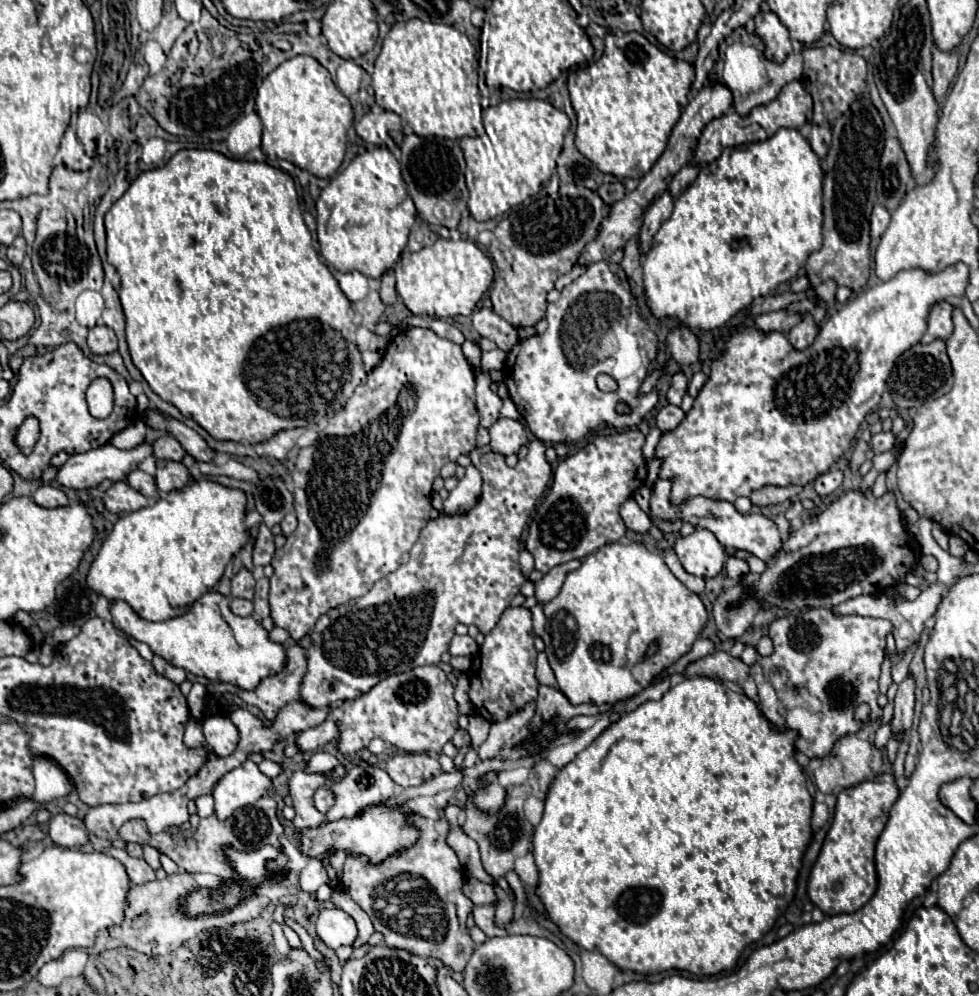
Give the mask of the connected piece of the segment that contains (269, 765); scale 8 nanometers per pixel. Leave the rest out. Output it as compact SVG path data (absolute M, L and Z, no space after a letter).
M266 759L264 763L260 763L258 767L260 767L260 771L262 771L264 775L268 775L268 777L272 777L272 779L278 777L278 775L284 771L284 767L282 767L280 763L274 763L274 761L270 761L270 759Z

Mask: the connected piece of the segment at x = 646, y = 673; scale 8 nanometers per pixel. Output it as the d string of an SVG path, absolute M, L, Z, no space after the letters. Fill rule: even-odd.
M610 543L590 553L582 567L570 571L560 593L542 605L546 615L546 657L554 671L558 689L568 697L572 705L614 705L616 701L628 699L654 683L664 669L686 655L698 635L702 633L708 613L700 597L688 591L666 567L664 559L648 551L640 543ZM656 643L656 653L648 655L648 647Z

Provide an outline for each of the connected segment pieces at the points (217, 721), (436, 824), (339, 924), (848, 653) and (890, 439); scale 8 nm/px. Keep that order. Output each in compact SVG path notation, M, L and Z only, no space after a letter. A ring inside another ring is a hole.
M226 715L208 717L202 721L202 725L204 725L206 743L218 757L228 757L236 749L238 729L230 721L230 717L226 717Z
M410 813L408 823L420 831L414 847L376 865L372 865L368 857L348 853L342 889L368 913L374 929L384 935L388 947L406 949L420 957L440 959L452 971L462 973L476 947L466 927L466 917L474 905L462 893L466 875L454 849L446 843L450 823L444 817L432 821L418 813ZM420 895L422 907L414 907Z
M322 909L318 913L316 933L330 949L338 949L340 945L352 945L358 929L356 921L342 909Z
M808 609L800 615L774 619L770 625L768 637L774 641L774 653L770 657L758 657L758 661L750 667L750 675L758 685L758 697L762 703L764 717L776 727L796 729L798 739L794 743L796 751L806 757L826 757L832 745L850 733L862 729L862 723L854 719L854 709L860 703L868 703L872 713L872 721L880 719L882 709L878 707L878 677L880 665L884 661L886 633L892 631L892 623L888 619L874 617L836 617L830 609ZM774 667L784 667L790 675L792 685L806 685L812 695L822 701L822 709L812 713L808 709L796 709L786 717L780 717L776 701L776 691L768 681L768 673Z
M878 433L878 435L872 435L870 439L870 451L874 455L878 453L884 453L884 451L890 451L896 443L896 437L892 433Z

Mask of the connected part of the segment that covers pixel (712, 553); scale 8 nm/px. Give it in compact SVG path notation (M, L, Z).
M696 529L688 537L678 537L674 549L682 567L698 577L716 577L728 559L726 549L708 529Z

